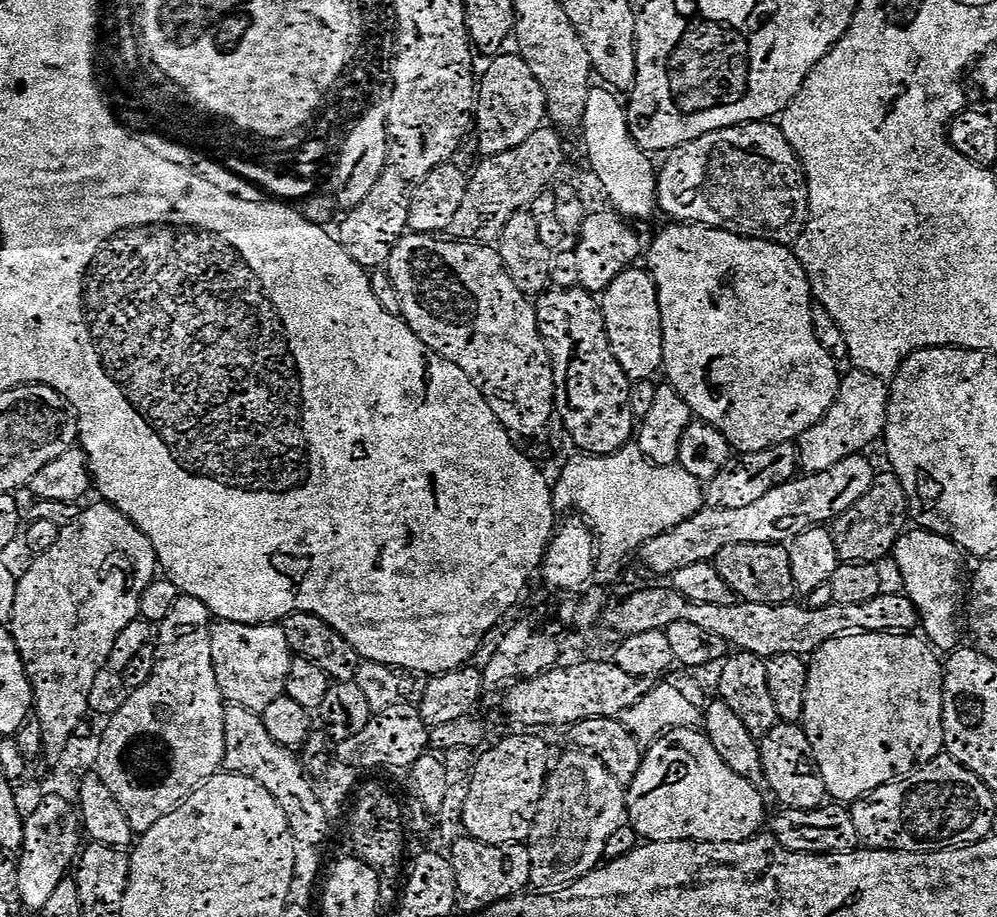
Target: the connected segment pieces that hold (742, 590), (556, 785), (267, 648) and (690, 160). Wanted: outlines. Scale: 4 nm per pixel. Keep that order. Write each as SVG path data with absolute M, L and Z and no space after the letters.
M743 544L726 546L715 558L722 582L730 586L733 597L746 604L790 604L797 599L794 574L790 570L790 554L783 544Z
M571 750L560 761L555 761L554 767L551 769L548 777L548 786L544 789L544 802L540 806L540 817L536 820L536 828L532 832L532 839L530 841L530 847L532 849L532 884L538 886L545 880L548 884L553 884L553 889L559 890L567 888L570 884L576 884L582 878L586 878L591 872L596 871L601 867L602 861L605 859L604 851L608 848L608 843L615 838L620 832L620 827L625 827L628 819L628 798L626 795L625 785L618 782L618 778L614 778L614 774L610 774L610 770L606 770L606 766L602 763L598 757L589 752L581 752L579 750Z
M213 623L210 654L214 658L218 686L229 705L261 713L274 702L274 698L284 695L286 674L290 674L294 657L279 623Z
M772 122L739 124L706 134L694 142L672 149L668 160L658 172L656 197L662 213L673 221L703 224L706 228L721 228L730 234L751 240L765 240L785 246L795 245L808 227L808 176L798 154L784 136L783 127Z

